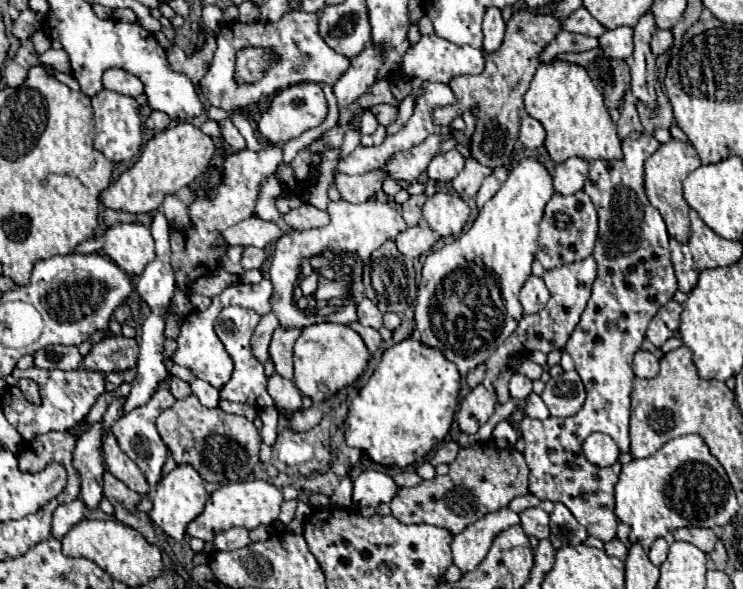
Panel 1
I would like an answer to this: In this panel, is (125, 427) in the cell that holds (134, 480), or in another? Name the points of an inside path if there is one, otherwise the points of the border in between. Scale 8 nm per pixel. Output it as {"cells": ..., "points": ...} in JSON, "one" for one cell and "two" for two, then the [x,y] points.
{"cells":"two","points":[[111,431],[118,441],[120,450],[138,466],[140,472],[145,476],[145,481],[153,489]]}

